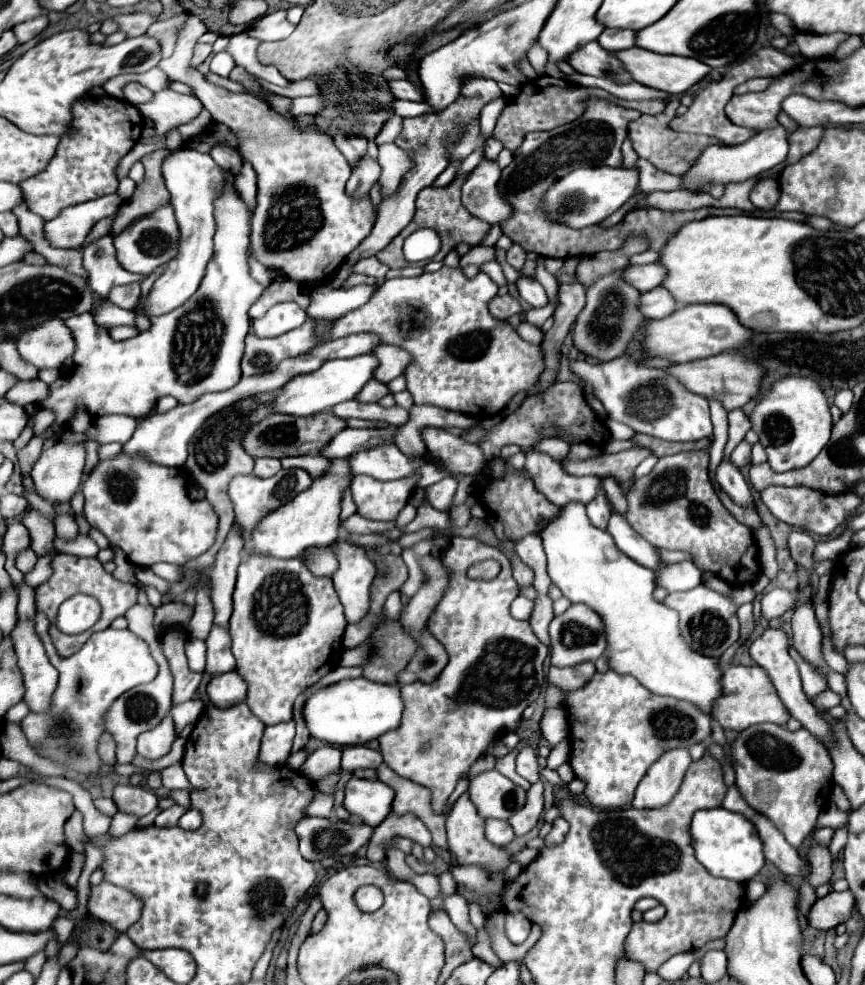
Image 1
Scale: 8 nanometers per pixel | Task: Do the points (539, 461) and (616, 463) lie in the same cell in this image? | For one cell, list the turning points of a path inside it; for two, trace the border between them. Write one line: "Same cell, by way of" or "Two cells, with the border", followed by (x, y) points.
Two cells, with the border (560, 462), (563, 465), (563, 468), (571, 476), (593, 476), (602, 479)

